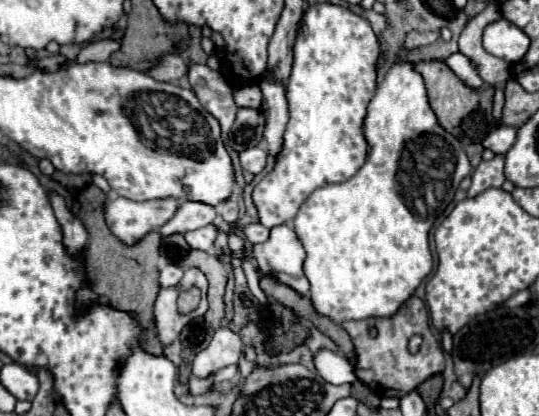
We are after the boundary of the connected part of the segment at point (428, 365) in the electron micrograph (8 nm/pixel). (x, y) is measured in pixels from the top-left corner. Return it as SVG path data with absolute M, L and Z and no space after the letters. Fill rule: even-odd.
M411 297L397 311L397 315L389 319L363 319L363 321L345 321L343 329L351 335L357 351L355 375L359 381L369 385L379 397L405 397L415 391L429 377L443 373L445 355L439 341L433 337L429 329L429 313L425 303L419 297ZM369 329L377 329L377 337L369 335ZM413 335L421 335L423 343L417 353L411 353L407 343Z

